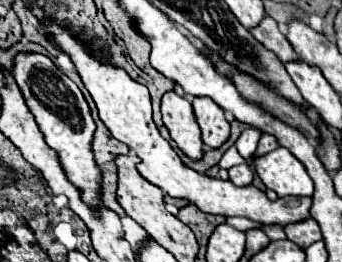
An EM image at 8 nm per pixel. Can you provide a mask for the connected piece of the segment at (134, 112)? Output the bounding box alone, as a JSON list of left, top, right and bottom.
[44,23,312,225]

